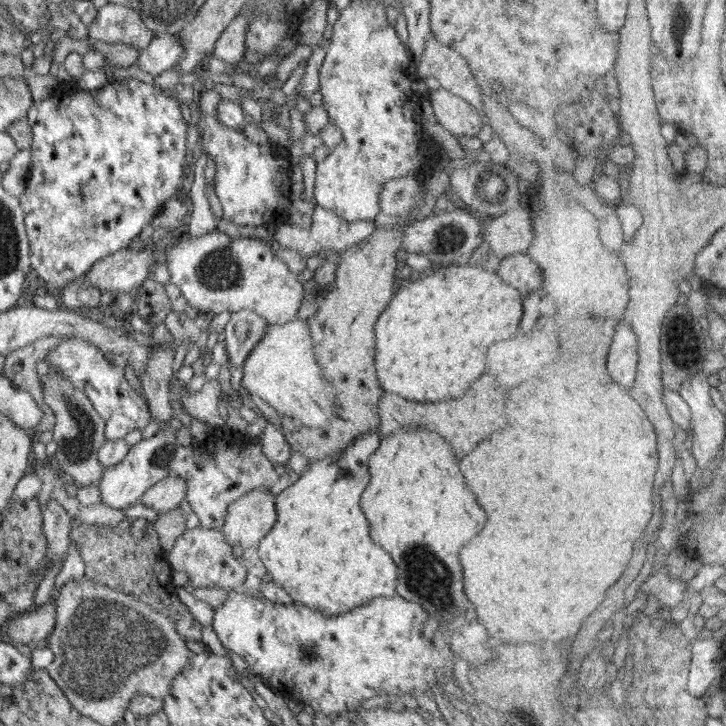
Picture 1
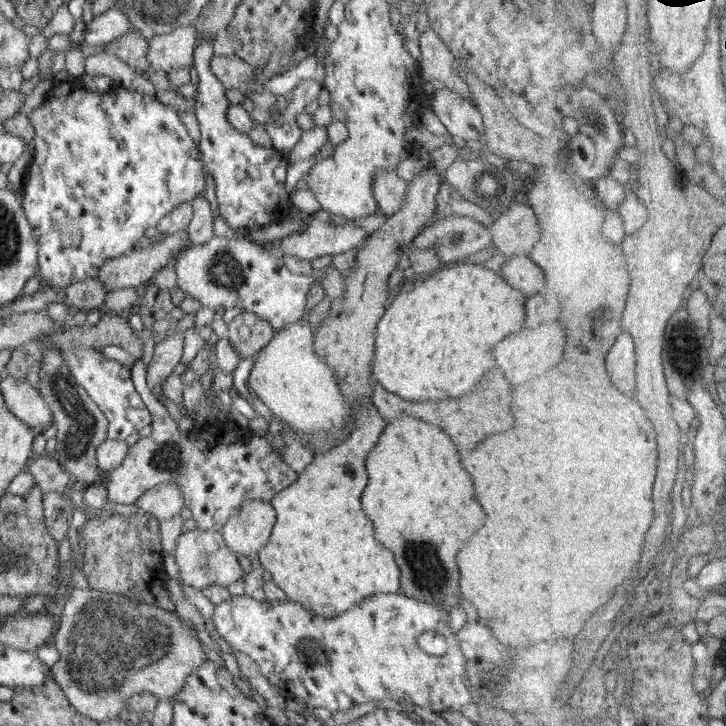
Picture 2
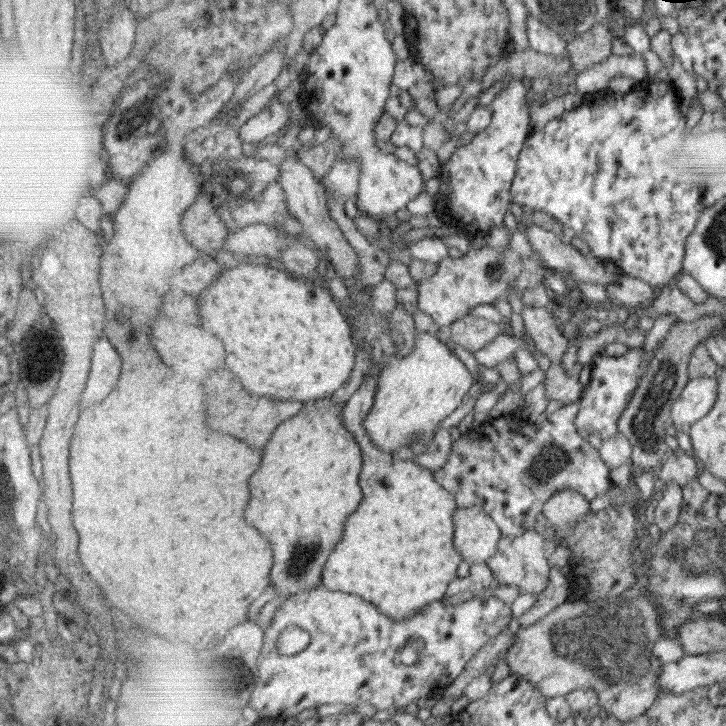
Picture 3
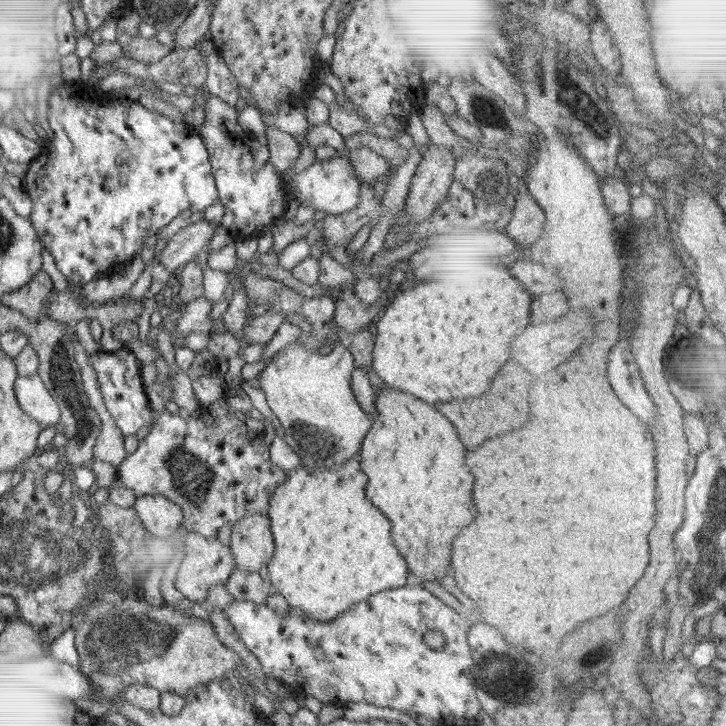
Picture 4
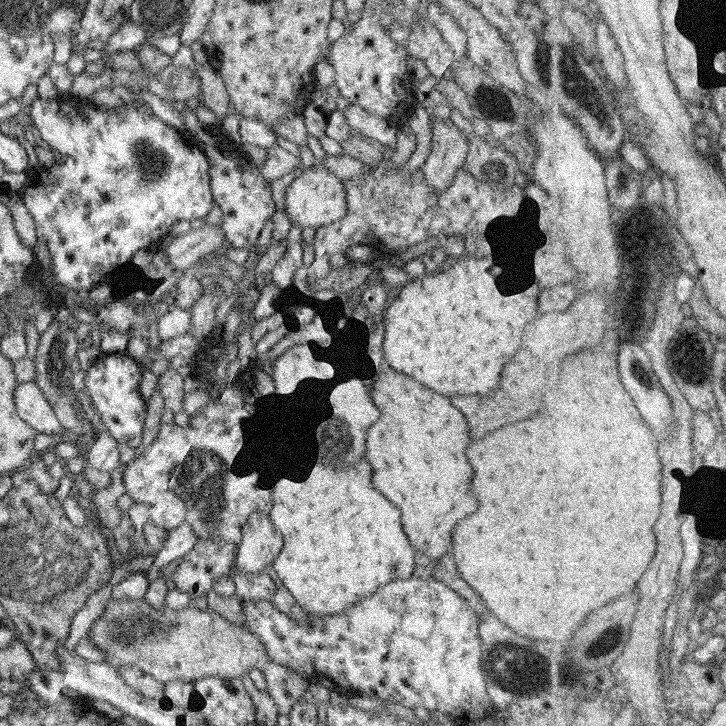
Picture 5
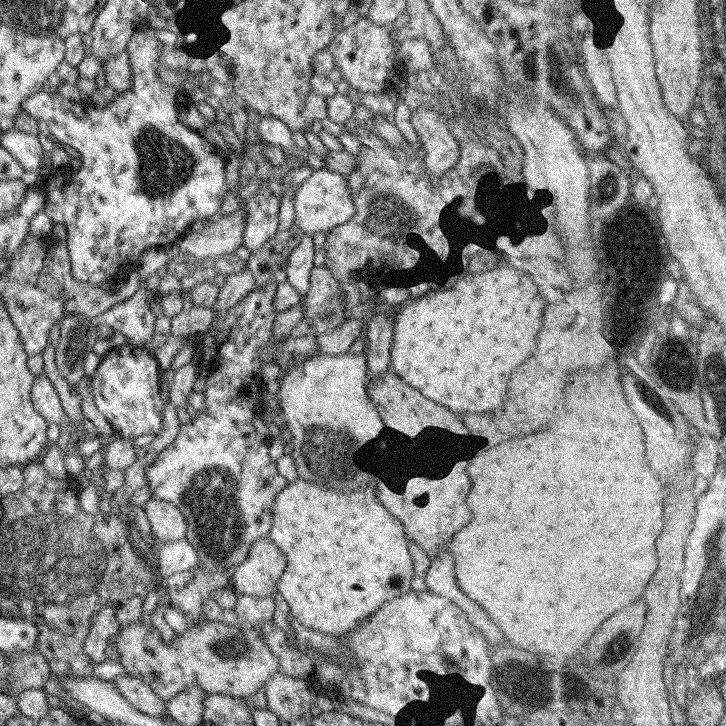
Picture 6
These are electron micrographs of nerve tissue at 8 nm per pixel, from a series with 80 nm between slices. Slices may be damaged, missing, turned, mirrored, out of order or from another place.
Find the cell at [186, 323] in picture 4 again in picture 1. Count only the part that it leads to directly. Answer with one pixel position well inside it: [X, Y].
[156, 381]

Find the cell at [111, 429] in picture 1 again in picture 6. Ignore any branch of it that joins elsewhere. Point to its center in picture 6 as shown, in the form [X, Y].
[126, 385]

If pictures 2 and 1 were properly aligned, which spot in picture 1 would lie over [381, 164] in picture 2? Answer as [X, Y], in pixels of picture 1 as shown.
[381, 164]

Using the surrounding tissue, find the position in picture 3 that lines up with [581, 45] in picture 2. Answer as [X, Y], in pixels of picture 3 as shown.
[144, 45]

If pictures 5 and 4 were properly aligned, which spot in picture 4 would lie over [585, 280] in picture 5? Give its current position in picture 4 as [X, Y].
[580, 289]

